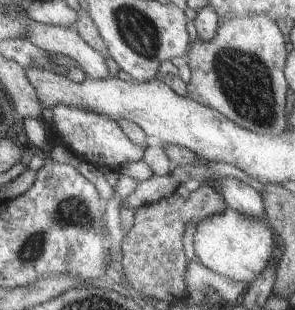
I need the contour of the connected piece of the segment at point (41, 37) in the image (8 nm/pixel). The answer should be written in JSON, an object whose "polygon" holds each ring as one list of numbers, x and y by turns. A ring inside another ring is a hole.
{"polygon":[[29,19,26,39,48,53,55,52,70,56,75,62,79,63,87,79,97,80,109,78,107,57,104,57,93,47,90,47,79,36,79,33,74,27,65,28,46,25]]}

